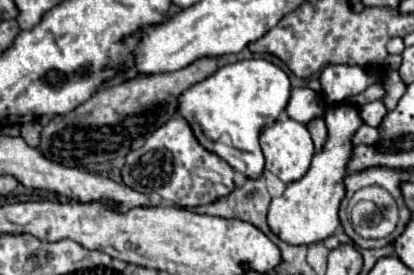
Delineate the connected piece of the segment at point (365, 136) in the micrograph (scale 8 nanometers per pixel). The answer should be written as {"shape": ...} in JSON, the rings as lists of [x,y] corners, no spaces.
{"shape":[[[362,124],[360,130],[356,130],[356,134],[352,136],[352,144],[370,144],[370,146],[374,146],[374,144],[378,144],[378,140],[380,140],[378,130],[368,126],[368,124]]]}

